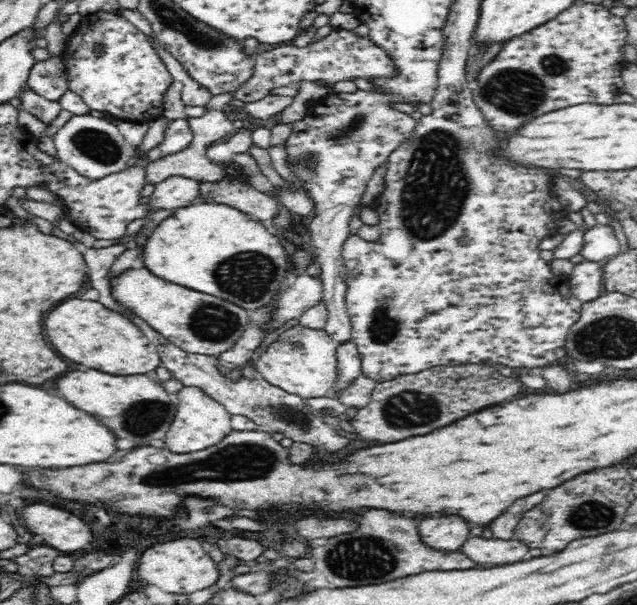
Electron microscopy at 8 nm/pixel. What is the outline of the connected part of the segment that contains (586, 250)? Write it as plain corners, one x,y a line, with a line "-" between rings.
595,224
584,234
583,246
579,254
593,262
605,262
619,253
621,244
615,236
615,230
608,224

